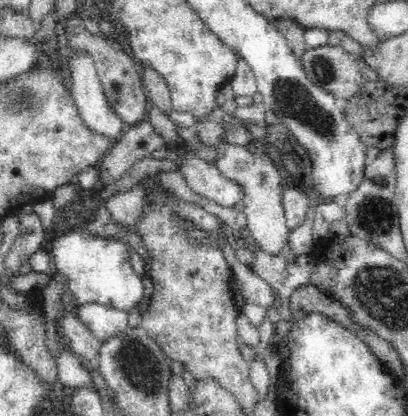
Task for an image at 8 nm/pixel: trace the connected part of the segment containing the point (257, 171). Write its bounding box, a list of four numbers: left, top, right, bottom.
[213,141,291,255]

